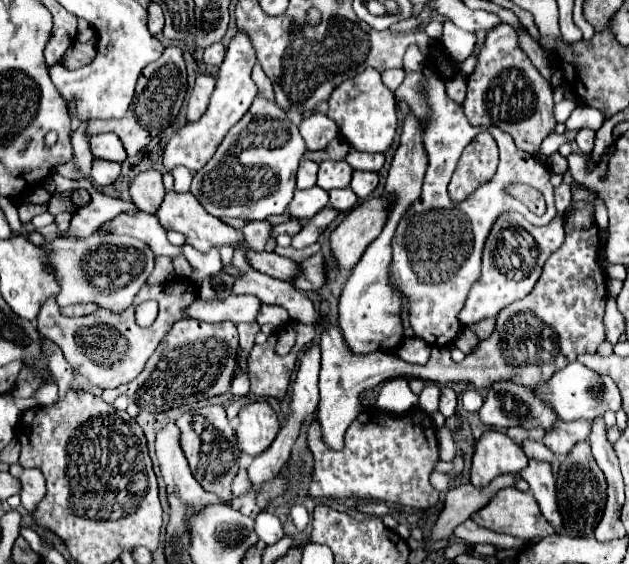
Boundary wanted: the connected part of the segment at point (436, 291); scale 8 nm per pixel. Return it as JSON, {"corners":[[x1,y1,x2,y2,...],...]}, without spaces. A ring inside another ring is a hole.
{"corners":[[422,71,410,72,401,87,395,91,397,99,405,99,423,125,423,143,429,167,423,181,421,197,407,209,393,237,391,263,393,285,397,285,397,289,401,289,411,303,411,327,415,329,415,335,419,339,427,341,433,347,443,347,451,343,461,331,457,315,463,309,473,283,481,275,483,247,495,219,507,211,517,211,533,225,547,225,557,215,553,185,549,181,551,169,545,167,545,163,539,163,535,155,519,151,511,135,499,131,499,127,473,127,463,115,463,107,447,97,445,83,438,78,436,75,426,78],[481,131,489,131,499,145,497,171,491,181,479,185,465,201,455,203,447,193,447,185,457,167,461,151],[515,181,535,185,539,191,543,191,547,201,545,215,533,215,525,205,521,205,521,201,503,193,503,189]]}

